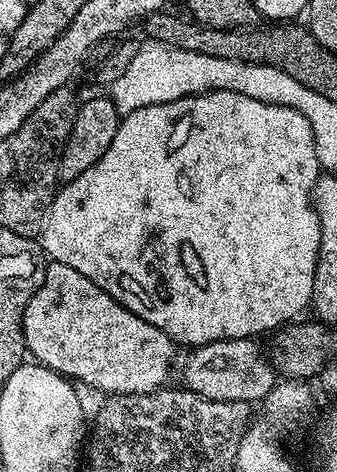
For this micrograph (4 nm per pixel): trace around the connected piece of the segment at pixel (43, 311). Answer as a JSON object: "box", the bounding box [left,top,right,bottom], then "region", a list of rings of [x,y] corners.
{"box":[21,262,174,395],"region":[[[48,262],[45,282],[31,295],[21,322],[28,356],[74,382],[99,388],[106,395],[155,392],[170,384],[174,341],[159,327],[147,323],[147,319],[139,319],[139,315],[127,311],[127,307],[111,299],[107,291],[95,287],[87,275],[79,275],[75,267],[67,267],[67,263]]]}

